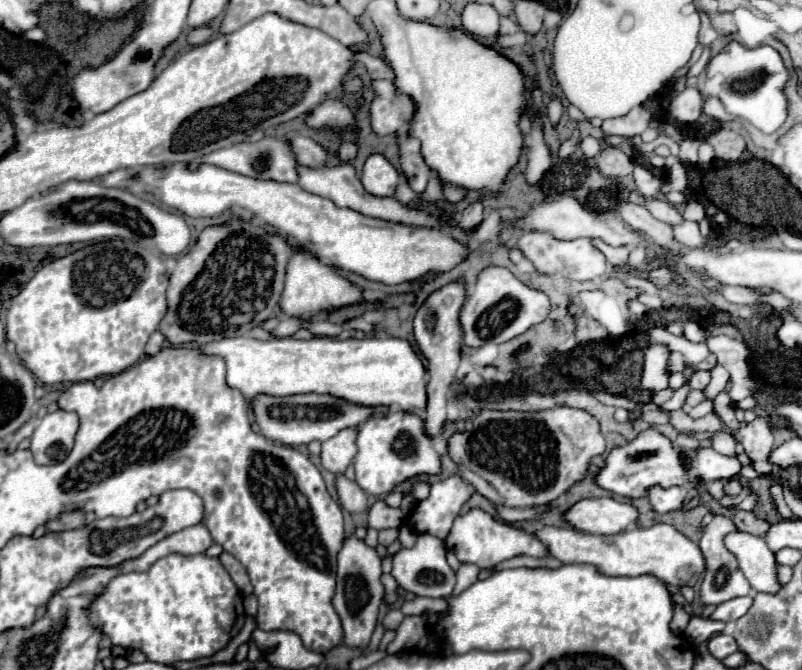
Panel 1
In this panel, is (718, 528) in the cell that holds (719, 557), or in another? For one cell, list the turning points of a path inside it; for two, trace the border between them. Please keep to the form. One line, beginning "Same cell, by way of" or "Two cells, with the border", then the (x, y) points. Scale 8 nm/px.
Same cell, by way of (715, 543)

